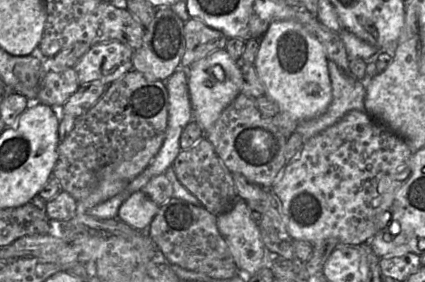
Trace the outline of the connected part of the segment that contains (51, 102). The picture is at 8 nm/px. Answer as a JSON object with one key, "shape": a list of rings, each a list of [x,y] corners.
{"shape":[[[67,68],[62,72],[48,70],[41,83],[37,99],[41,104],[49,107],[63,106],[79,87],[74,68]]]}

